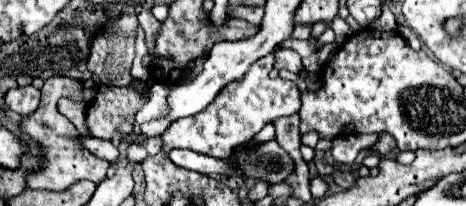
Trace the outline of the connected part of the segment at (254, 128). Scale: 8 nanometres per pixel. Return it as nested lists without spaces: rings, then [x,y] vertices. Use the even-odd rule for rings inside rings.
[[[272,53],[256,60],[250,70],[238,78],[236,82],[228,84],[214,100],[208,104],[206,110],[198,112],[192,118],[176,120],[168,132],[164,132],[164,152],[170,148],[188,148],[200,154],[208,154],[214,158],[228,158],[236,152],[242,144],[254,138],[268,122],[274,122],[280,116],[290,116],[300,110],[300,90],[292,80],[281,77],[271,79],[270,71],[274,67]]]

